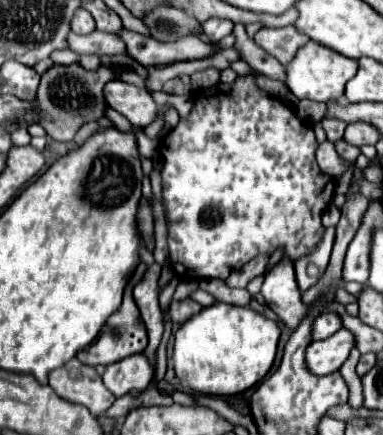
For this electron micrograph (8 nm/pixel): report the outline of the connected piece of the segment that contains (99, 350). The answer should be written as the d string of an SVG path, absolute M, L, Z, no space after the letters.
M135 273L131 277L129 285L125 287L125 295L123 295L121 307L105 321L105 325L101 327L99 335L95 337L95 341L79 351L77 357L79 357L81 363L85 363L85 365L111 365L111 363L117 363L117 361L121 361L125 357L141 353L147 347L147 329L143 325L143 319L139 315L137 305L133 301L133 287L139 283L139 279L141 279L139 273Z

